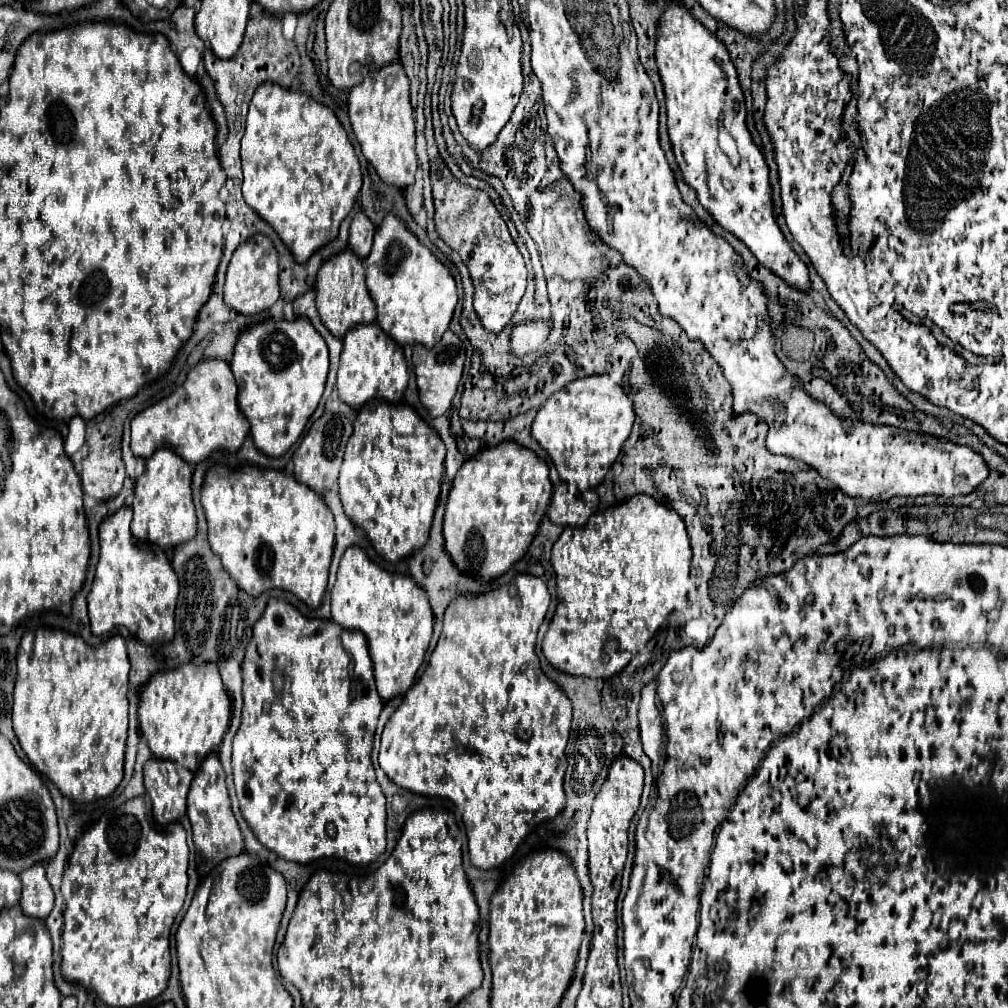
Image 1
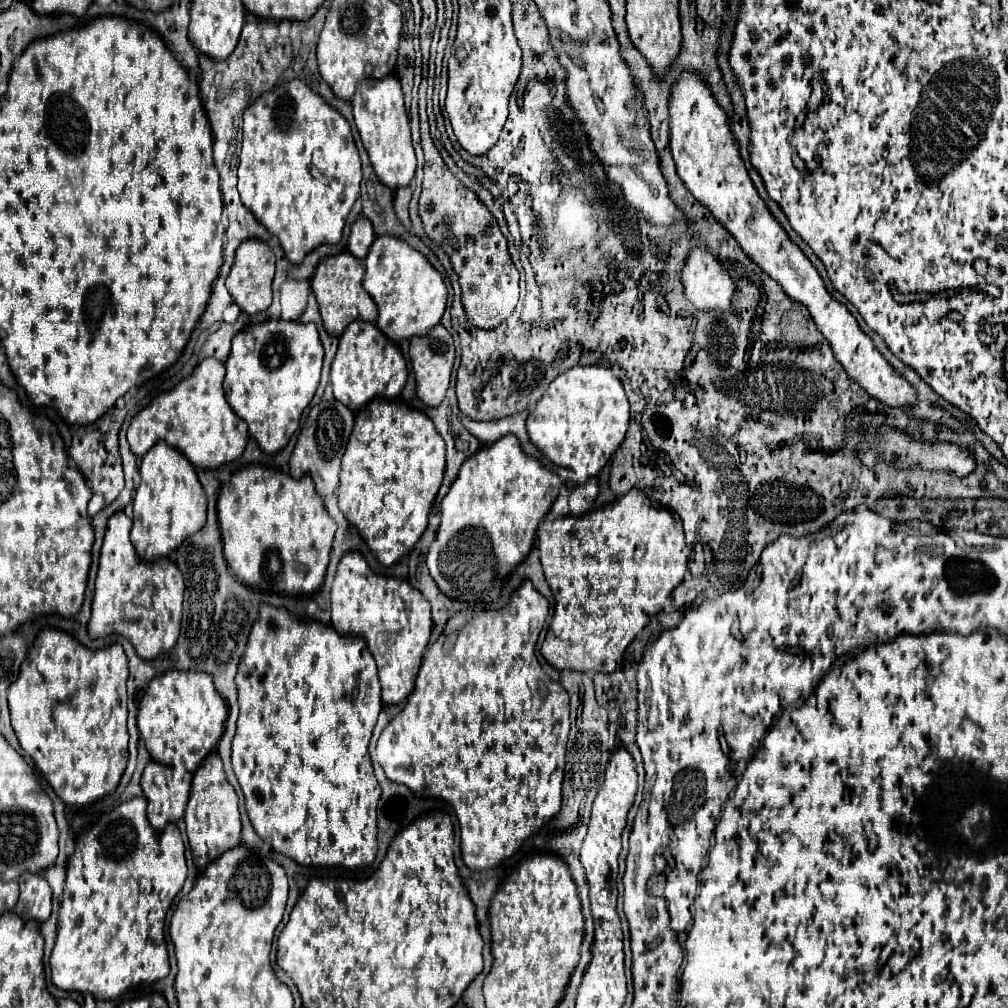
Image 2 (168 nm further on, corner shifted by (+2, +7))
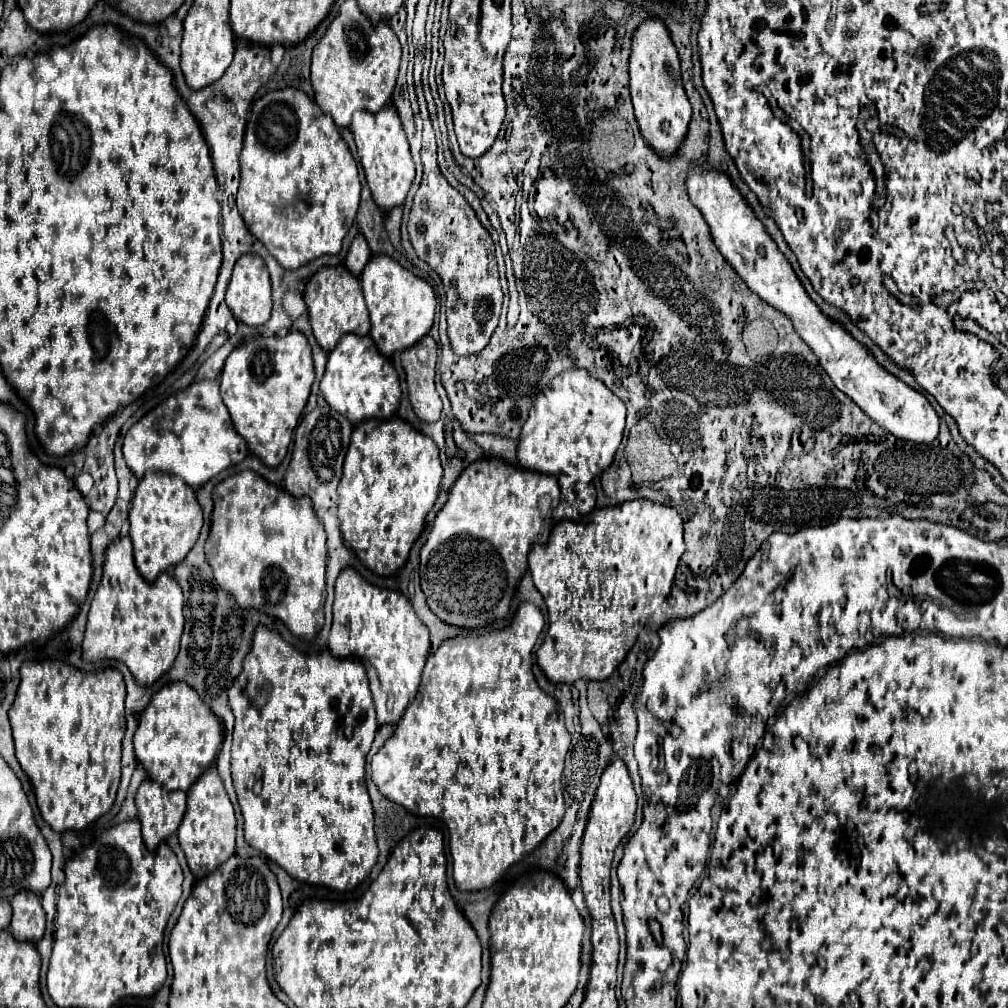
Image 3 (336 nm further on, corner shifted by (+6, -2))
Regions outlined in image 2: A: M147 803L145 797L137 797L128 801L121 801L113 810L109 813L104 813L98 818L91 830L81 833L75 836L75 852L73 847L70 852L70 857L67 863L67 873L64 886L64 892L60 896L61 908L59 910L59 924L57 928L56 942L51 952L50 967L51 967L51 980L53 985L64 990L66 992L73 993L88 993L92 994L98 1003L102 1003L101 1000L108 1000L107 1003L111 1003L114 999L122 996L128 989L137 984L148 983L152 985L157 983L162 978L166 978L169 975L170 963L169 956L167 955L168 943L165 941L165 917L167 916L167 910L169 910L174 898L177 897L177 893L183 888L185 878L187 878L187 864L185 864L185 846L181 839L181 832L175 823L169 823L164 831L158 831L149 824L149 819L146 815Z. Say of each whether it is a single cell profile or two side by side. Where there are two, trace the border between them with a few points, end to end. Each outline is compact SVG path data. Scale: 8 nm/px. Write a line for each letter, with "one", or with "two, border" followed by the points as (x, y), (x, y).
A: one

